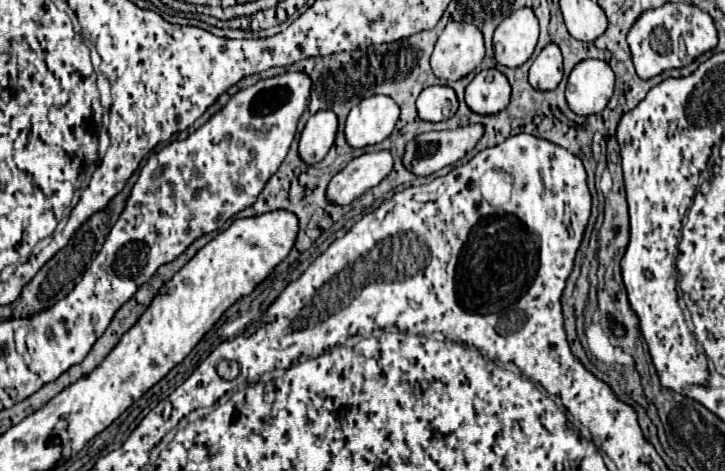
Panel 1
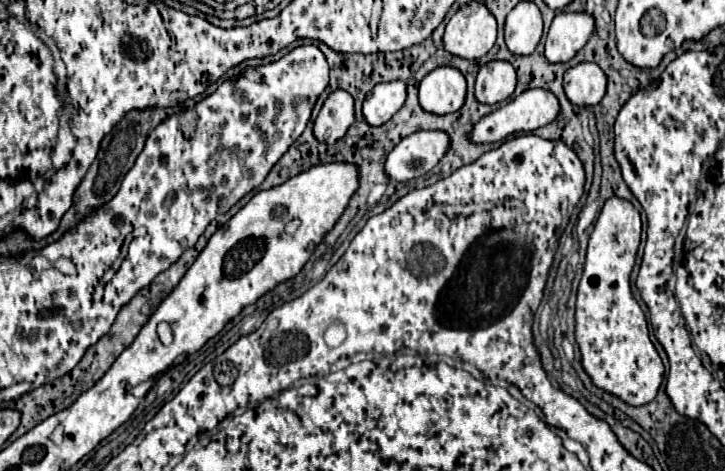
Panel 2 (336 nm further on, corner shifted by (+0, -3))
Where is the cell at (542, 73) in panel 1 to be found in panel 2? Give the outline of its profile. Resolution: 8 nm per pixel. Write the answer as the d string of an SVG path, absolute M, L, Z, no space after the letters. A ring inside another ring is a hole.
M561 12L547 32L545 56L549 62L569 62L595 32L595 18L589 12Z

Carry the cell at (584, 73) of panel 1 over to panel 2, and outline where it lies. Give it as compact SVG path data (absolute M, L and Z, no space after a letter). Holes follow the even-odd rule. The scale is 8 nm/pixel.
M579 62L563 78L567 98L577 106L595 106L605 96L607 76L593 62Z

